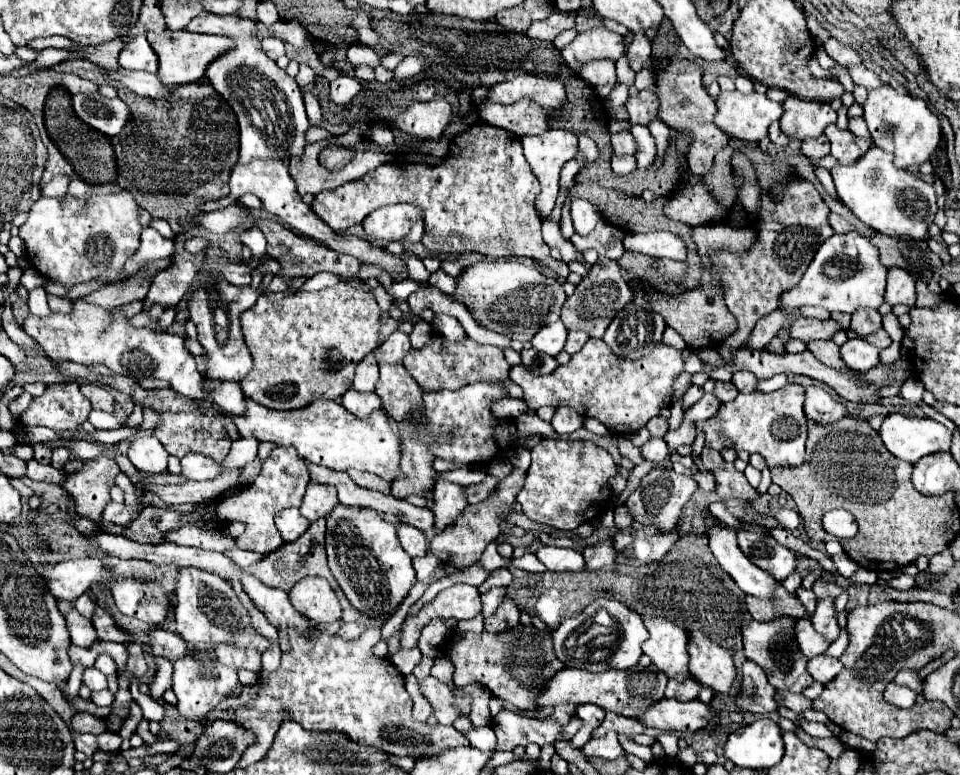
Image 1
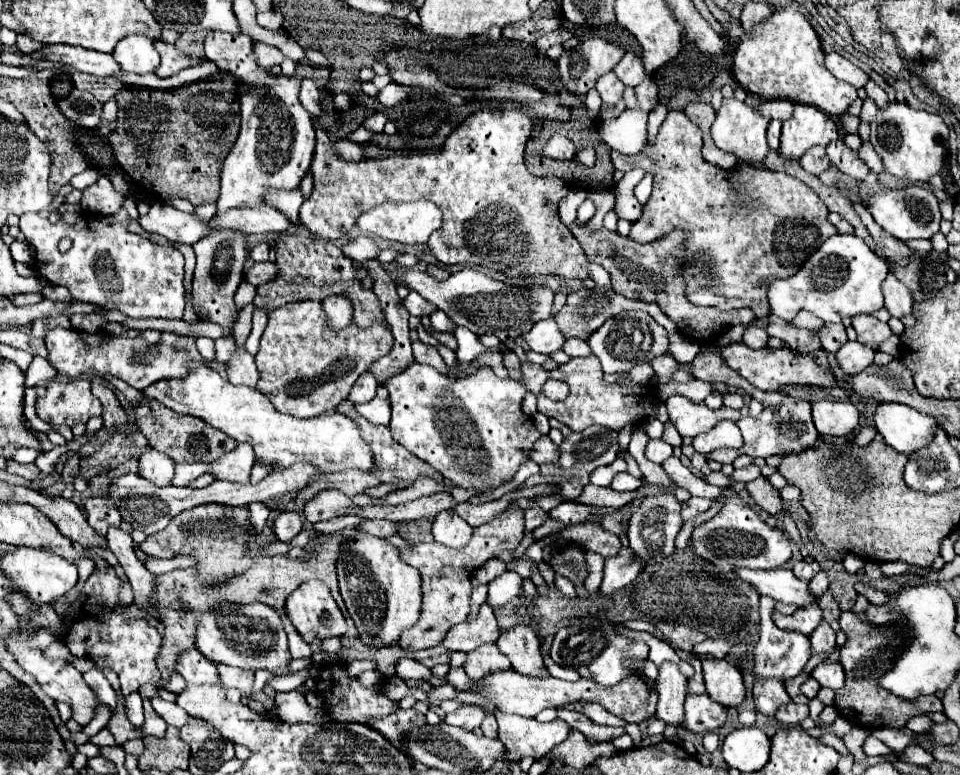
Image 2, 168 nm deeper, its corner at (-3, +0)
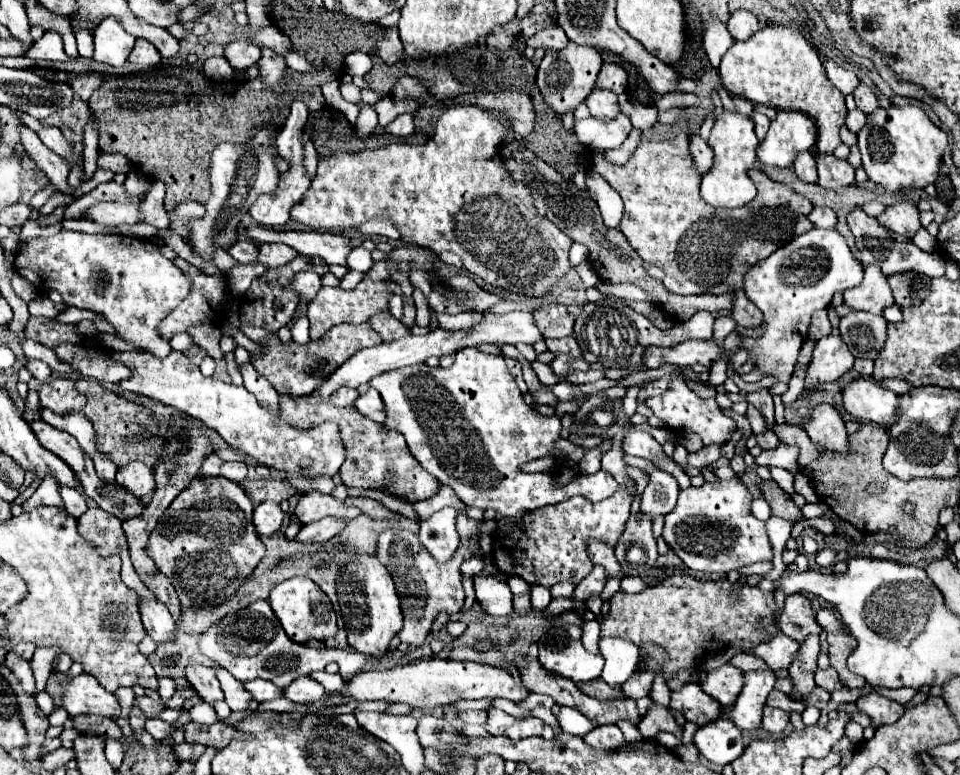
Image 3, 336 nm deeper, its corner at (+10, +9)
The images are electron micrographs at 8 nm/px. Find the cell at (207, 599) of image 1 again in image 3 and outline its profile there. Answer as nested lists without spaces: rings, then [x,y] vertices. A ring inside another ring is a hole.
[[[263,599],[251,603],[249,607],[241,609],[217,625],[213,625],[207,633],[199,637],[201,653],[219,663],[239,681],[253,681],[253,679],[267,679],[279,687],[287,687],[295,677],[309,675],[311,671],[323,671],[327,663],[337,661],[339,673],[343,679],[351,679],[357,671],[367,667],[367,657],[357,651],[343,651],[343,649],[311,649],[307,645],[293,643],[287,633],[283,631],[279,619],[275,617],[271,605]]]

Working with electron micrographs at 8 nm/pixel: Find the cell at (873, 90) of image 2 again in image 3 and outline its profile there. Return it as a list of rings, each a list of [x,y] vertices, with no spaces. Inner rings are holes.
[[[859,85],[857,89],[855,89],[855,93],[853,93],[853,97],[855,97],[855,103],[857,103],[857,107],[865,113],[865,115],[869,115],[869,113],[873,113],[877,107],[879,107],[879,103],[877,103],[877,97],[873,95],[873,91],[867,87],[867,85]]]

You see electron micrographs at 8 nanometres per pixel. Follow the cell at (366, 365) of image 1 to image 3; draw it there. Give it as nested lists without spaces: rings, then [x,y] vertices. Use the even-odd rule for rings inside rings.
[[[341,387],[331,395],[331,403],[335,403],[335,407],[349,407],[355,399],[357,399],[357,391],[349,387]]]

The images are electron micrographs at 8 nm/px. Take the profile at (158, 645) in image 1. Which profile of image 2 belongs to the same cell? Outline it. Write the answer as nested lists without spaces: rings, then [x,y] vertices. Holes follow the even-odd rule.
[[[188,648],[178,656],[176,670],[184,676],[186,682],[192,684],[214,684],[220,682],[216,664],[212,664],[208,658],[200,654],[196,648]]]

